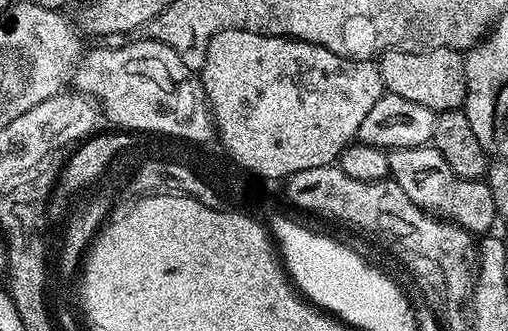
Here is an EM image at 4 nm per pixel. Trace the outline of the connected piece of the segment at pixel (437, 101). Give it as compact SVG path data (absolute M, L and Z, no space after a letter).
M429 48L423 52L384 52L377 61L382 87L391 96L408 98L435 114L461 109L466 100L463 53L452 48Z

